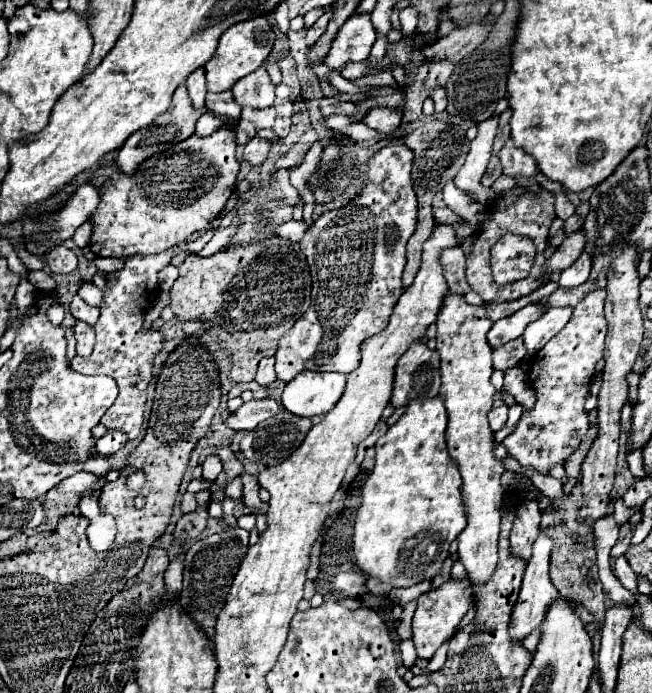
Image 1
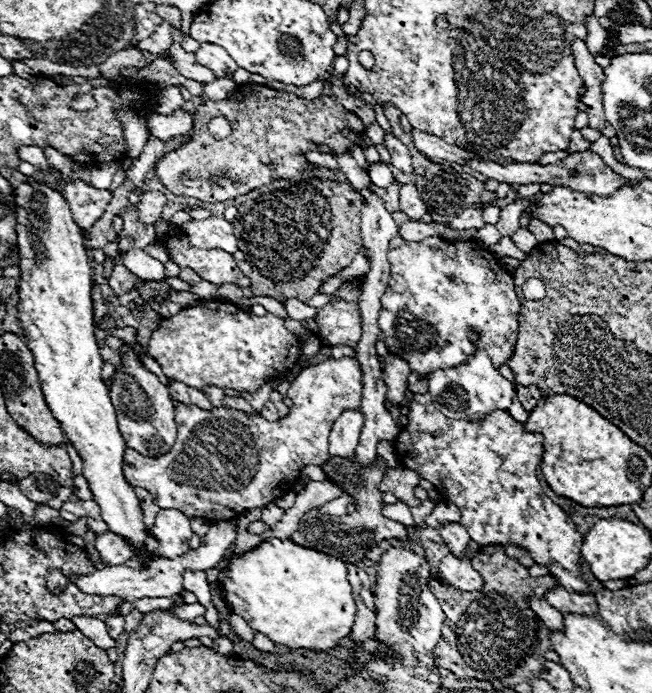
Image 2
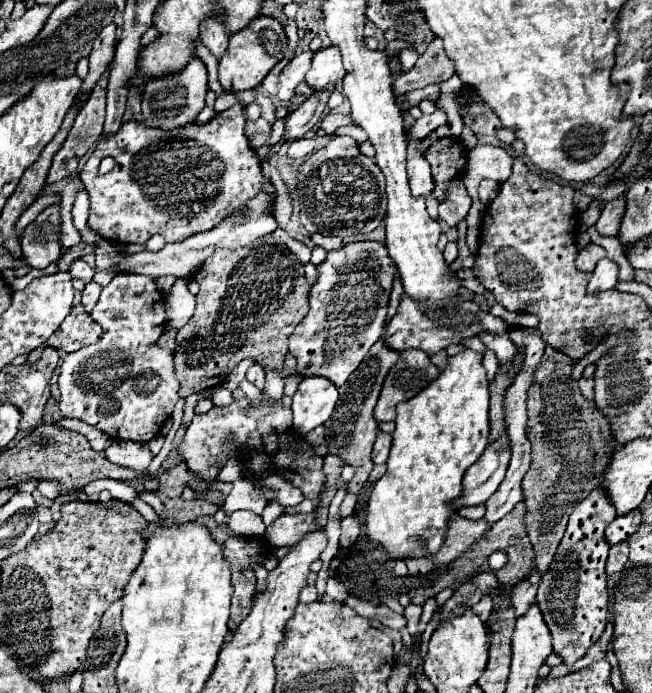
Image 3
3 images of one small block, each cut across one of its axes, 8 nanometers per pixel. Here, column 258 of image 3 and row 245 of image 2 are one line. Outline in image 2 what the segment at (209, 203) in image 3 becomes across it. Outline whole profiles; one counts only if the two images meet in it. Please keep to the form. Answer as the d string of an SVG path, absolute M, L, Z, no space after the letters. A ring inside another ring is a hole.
M184 234L172 236L168 240L160 240L158 244L170 254L170 258L180 268L186 268L186 266L192 268L206 282L212 282L216 286L224 286L224 284L236 284L240 288L250 286L250 278L238 270L232 254L224 250L194 248L190 246Z

